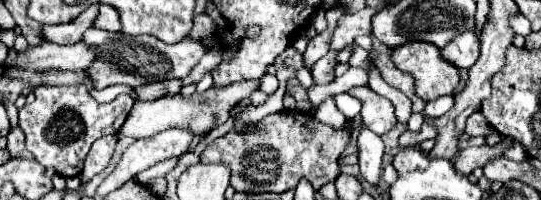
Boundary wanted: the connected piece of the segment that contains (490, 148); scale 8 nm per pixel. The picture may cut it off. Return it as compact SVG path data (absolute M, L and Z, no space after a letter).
M503 137L497 145L481 145L481 147L467 147L463 149L453 165L457 171L461 171L463 175L469 175L475 167L485 167L485 163L489 163L491 159L497 159L497 157L503 157L505 151L513 145L513 139L511 137Z

